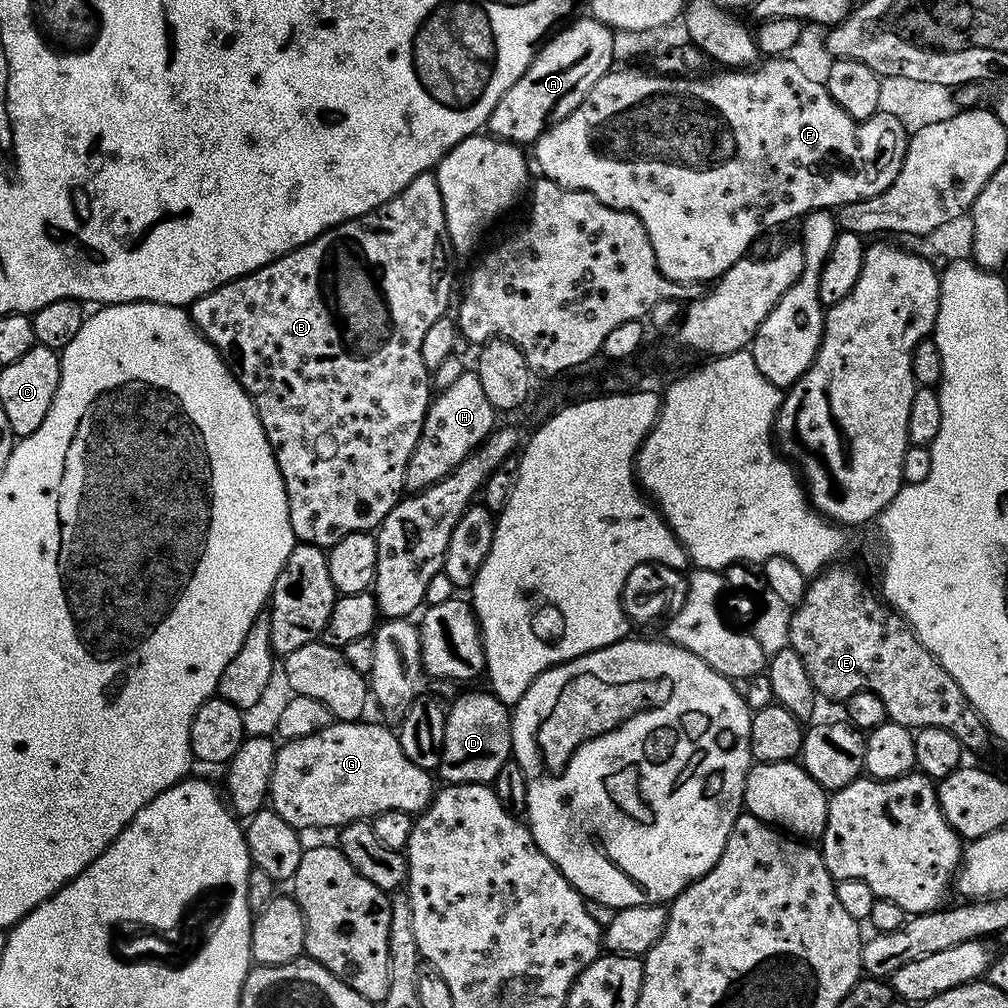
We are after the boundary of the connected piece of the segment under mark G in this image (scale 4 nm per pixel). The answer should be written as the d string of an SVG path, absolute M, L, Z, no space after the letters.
M336 720L318 734L277 747L268 800L290 826L339 830L355 820L371 821L386 810L419 814L427 808L434 795L433 773L406 758L399 735L387 723L364 723Z

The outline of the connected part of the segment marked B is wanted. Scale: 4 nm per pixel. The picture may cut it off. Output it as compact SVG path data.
M431 171L420 172L398 195L379 204L374 210L326 229L318 238L271 260L250 274L218 286L190 305L192 323L215 346L220 357L232 369L236 381L252 398L252 405L262 422L262 430L270 442L278 470L282 474L288 499L290 530L294 530L299 543L313 544L327 550L346 538L346 534L372 532L380 527L386 514L390 514L390 510L401 500L405 491L406 466L422 434L422 422L430 403L430 369L422 362L422 337L434 322L438 322L440 316L449 311L452 259L454 256L448 243L446 214L442 210L442 194L438 194L438 182Z

